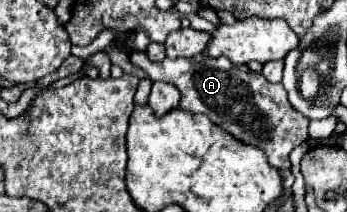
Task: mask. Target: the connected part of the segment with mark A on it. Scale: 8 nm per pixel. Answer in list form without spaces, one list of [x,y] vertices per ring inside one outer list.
[[[138,50],[130,54],[130,62],[136,68],[144,70],[152,80],[162,80],[162,82],[174,84],[182,94],[182,98],[180,98],[182,110],[190,110],[194,114],[206,114],[214,124],[218,124],[222,130],[226,130],[240,142],[260,148],[268,156],[268,162],[278,170],[290,168],[288,154],[292,152],[292,148],[296,148],[298,144],[302,144],[308,138],[308,132],[306,132],[308,118],[290,106],[284,86],[264,80],[264,76],[260,72],[252,72],[252,70],[248,70],[248,66],[236,66],[236,70],[234,70],[234,64],[228,58],[216,60],[216,58],[210,58],[204,54],[196,54],[194,58],[176,58],[176,60],[164,58],[162,62],[152,62],[146,56],[146,52],[138,52]]]

